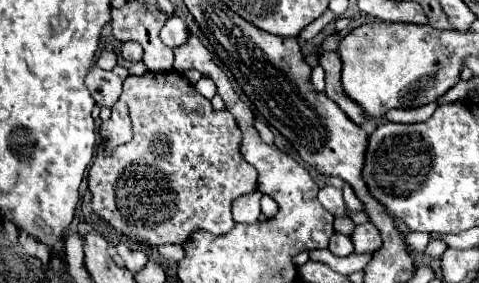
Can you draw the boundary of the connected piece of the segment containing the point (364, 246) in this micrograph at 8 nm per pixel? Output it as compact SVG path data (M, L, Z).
M363 223L363 225L357 225L353 235L351 235L351 241L355 245L355 253L377 253L383 245L383 239L381 239L381 233L379 229L373 225L373 223Z

